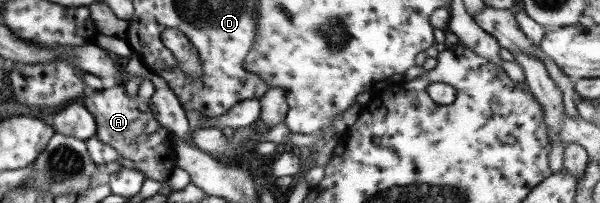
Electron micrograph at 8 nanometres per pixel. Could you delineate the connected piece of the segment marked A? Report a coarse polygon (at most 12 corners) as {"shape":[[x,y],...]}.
{"shape":[[124,84],[83,95],[96,137],[162,184],[177,168],[171,130]]}

